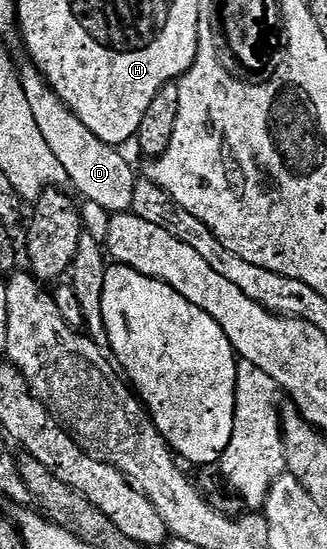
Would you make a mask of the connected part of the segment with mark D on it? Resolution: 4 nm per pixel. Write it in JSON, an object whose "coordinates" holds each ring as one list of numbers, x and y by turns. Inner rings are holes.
{"coordinates":[[34,65,24,66,21,71,25,97,29,97,29,109,33,109,33,117,41,134,49,144,49,149,61,161,61,169,65,169,70,186,76,187,91,203,96,203,106,213,130,212,133,205,133,189,137,172,127,164,122,150,110,147,101,137,89,133,85,125,57,97,51,84,43,78,39,68]]}

